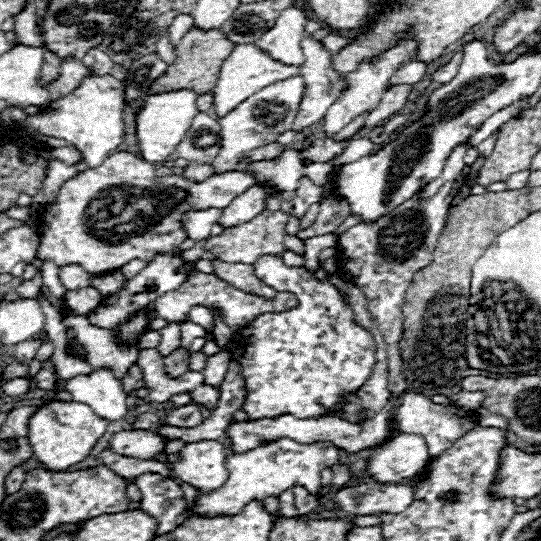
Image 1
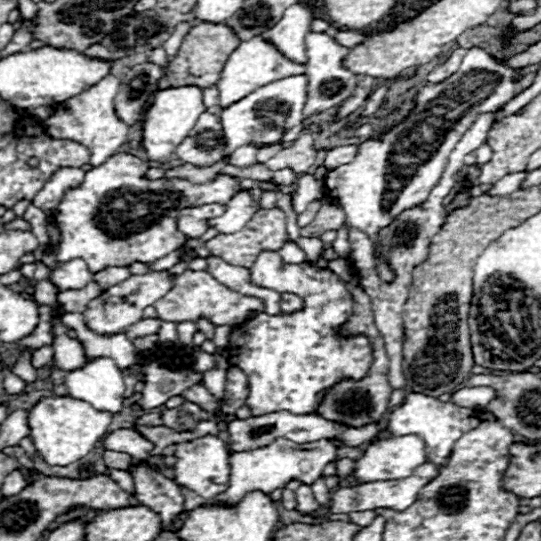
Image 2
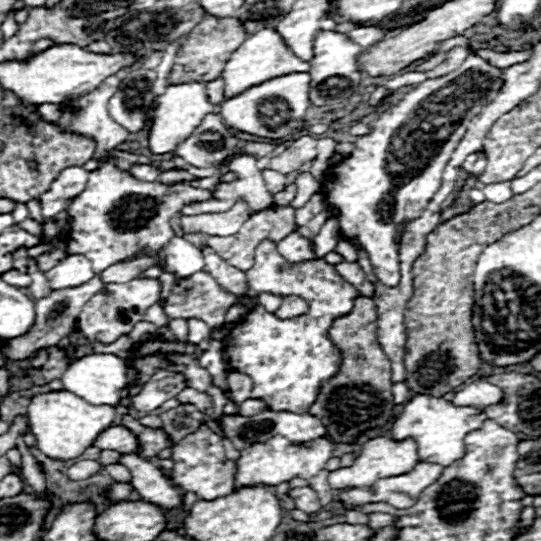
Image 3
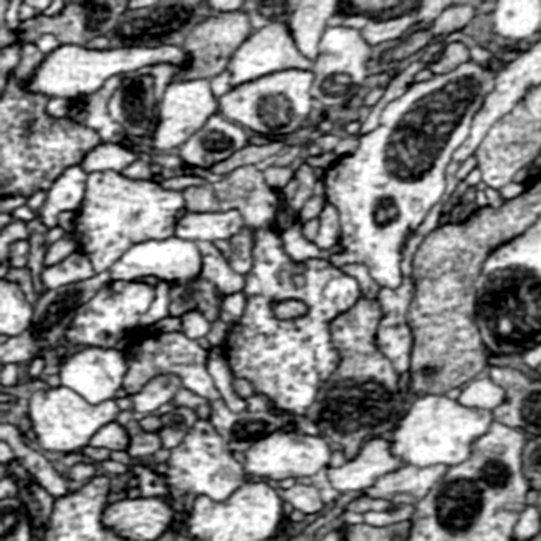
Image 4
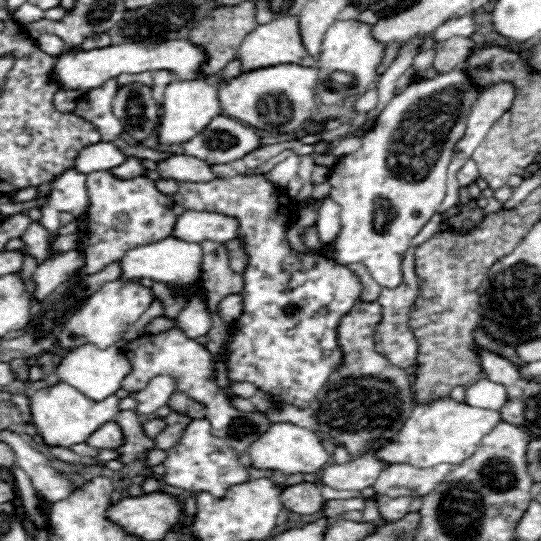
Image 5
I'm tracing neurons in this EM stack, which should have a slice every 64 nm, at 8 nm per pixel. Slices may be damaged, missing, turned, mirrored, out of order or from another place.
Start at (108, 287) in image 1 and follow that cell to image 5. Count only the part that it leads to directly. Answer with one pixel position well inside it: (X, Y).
(172, 262)

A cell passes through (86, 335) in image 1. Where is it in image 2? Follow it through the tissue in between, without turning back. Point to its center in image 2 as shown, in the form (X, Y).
(118, 347)

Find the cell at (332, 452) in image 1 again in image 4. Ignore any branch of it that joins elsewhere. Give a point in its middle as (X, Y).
(283, 455)

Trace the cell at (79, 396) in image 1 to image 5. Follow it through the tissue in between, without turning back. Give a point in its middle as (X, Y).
(98, 373)

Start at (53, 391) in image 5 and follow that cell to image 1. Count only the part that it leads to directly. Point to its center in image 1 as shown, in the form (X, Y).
(62, 435)

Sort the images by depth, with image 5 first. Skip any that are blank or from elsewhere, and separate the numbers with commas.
5, 4, 3, 2, 1

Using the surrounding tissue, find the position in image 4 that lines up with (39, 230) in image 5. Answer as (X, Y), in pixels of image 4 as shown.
(39, 230)

